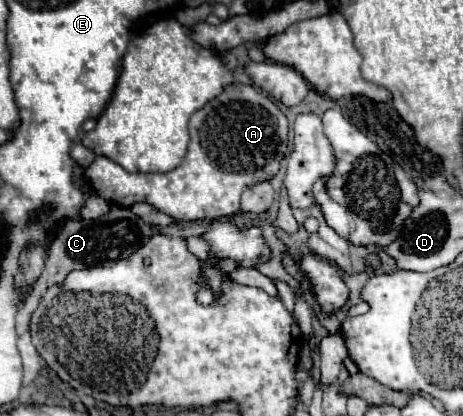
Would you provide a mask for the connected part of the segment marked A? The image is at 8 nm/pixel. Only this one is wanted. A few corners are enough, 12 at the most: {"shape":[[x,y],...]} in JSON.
{"shape":[[232,83],[190,117],[184,161],[86,169],[108,203],[176,221],[240,211],[278,173],[288,119]]}

